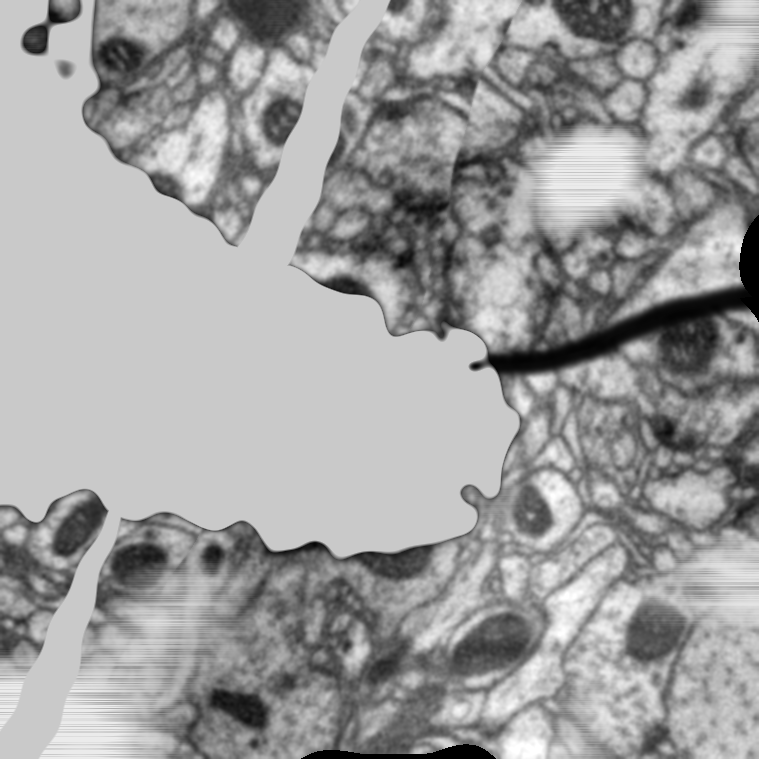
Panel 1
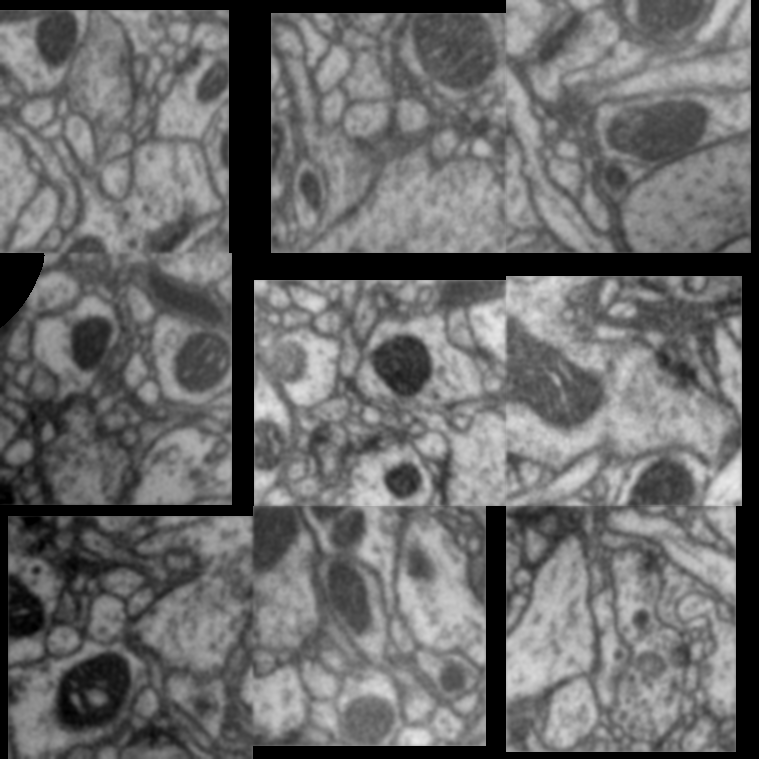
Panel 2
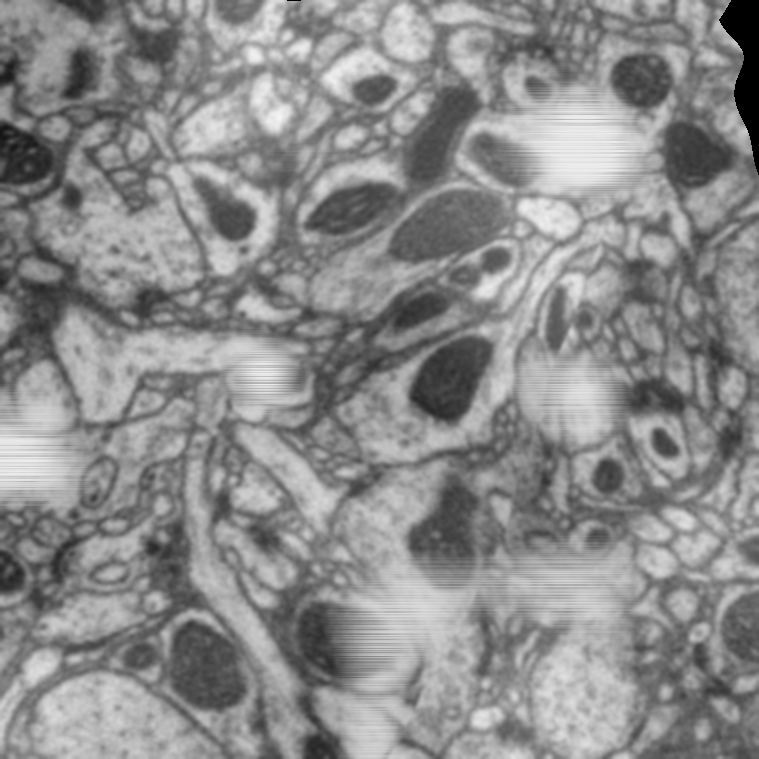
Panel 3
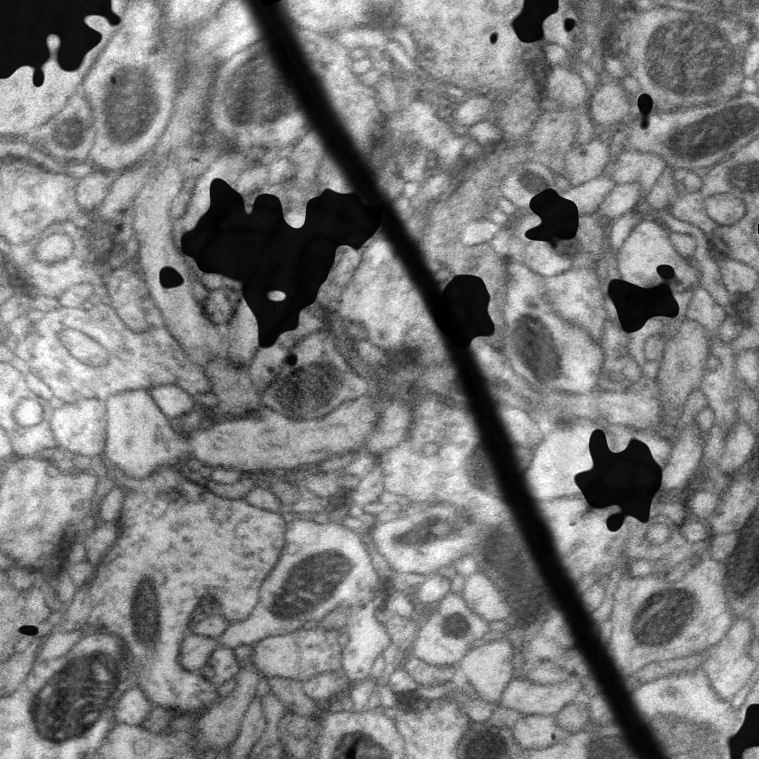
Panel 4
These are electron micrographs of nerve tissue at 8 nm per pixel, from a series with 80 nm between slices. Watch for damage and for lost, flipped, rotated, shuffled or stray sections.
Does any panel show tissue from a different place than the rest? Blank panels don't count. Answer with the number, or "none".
none

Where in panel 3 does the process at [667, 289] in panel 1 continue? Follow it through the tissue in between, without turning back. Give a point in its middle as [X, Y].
[104, 365]

